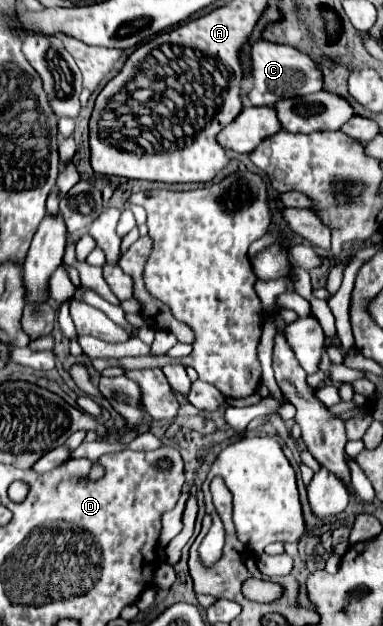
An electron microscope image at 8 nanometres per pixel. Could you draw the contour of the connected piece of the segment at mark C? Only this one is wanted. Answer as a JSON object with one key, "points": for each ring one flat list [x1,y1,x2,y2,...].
{"points":[[259,39,251,43,249,53,251,53,251,77,253,77,253,87,249,91,251,105,273,105,281,97,299,97,299,95,321,91,323,87,321,69,309,59,309,55,289,45,277,45]]}

